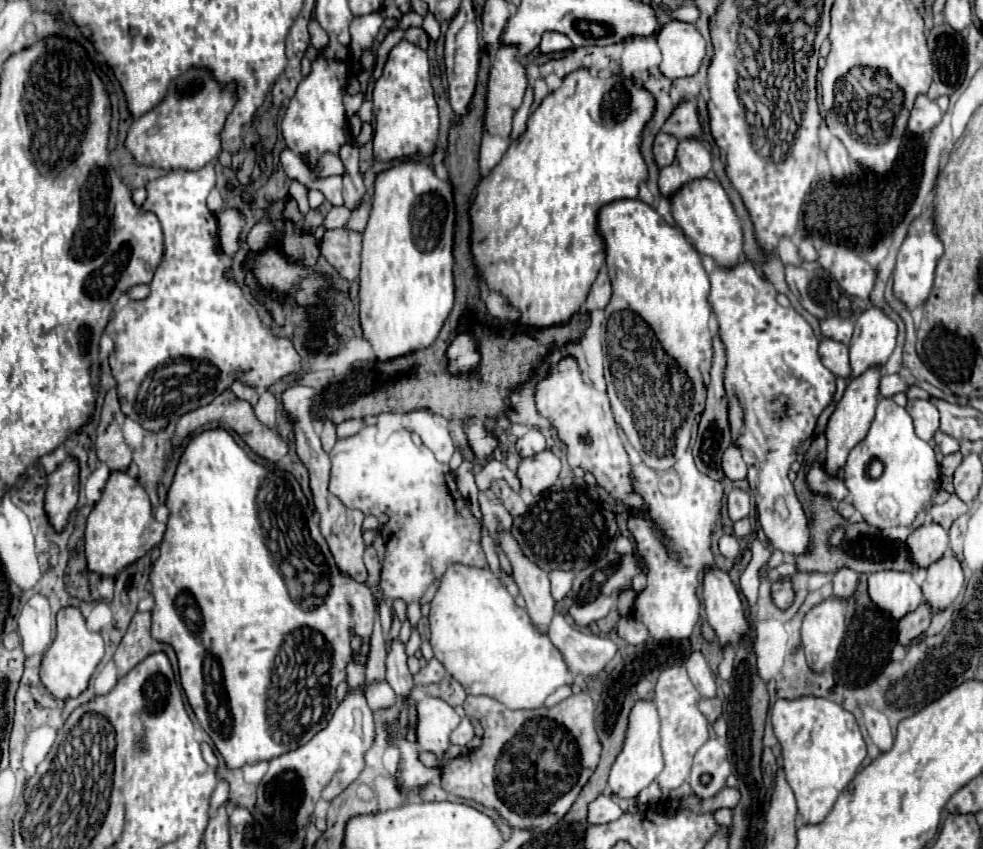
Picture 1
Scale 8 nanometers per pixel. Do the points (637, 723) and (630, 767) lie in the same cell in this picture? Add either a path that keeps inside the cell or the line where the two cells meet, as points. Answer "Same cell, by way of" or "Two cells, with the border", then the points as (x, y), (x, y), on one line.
Same cell, by way of (645, 745)

